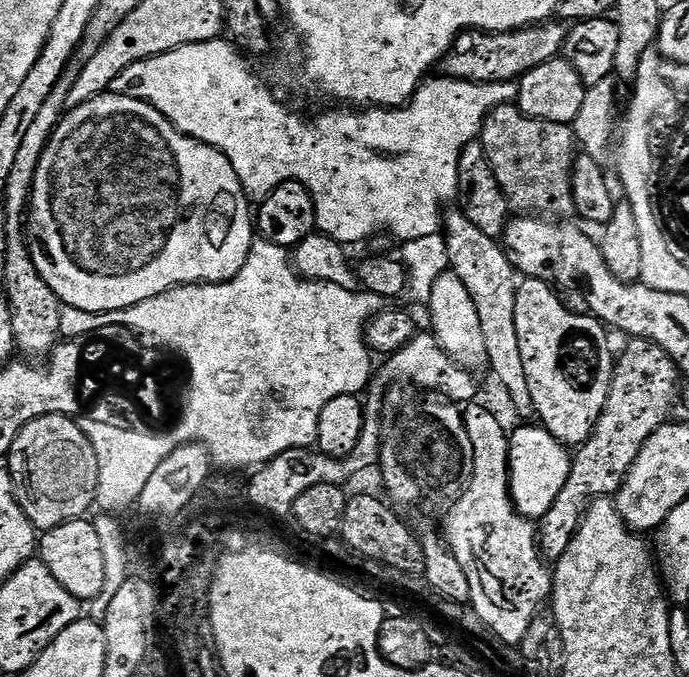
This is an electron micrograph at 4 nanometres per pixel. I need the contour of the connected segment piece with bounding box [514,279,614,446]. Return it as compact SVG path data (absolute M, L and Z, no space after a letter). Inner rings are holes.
M525 279L516 289L516 301L514 302L514 326L518 326L518 347L522 350L522 367L526 369L526 382L530 385L530 398L534 398L532 407L535 419L539 421L546 431L558 442L565 446L579 446L585 444L606 406L608 397L608 383L612 380L612 369L614 367L614 352L607 348L607 336L609 329L601 324L595 316L583 314L575 316L558 297L555 296L553 285L544 283L543 280ZM577 332L580 336L585 336L592 344L597 344L592 356L596 359L596 364L600 367L600 377L596 384L575 384L568 377L568 372L564 369L564 364L560 361L560 351L564 348L564 339Z

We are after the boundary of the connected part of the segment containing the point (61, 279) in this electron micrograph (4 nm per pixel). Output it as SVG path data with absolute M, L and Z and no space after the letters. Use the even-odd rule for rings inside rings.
M131 95L96 96L90 102L77 104L64 116L55 130L55 139L64 140L56 153L48 150L37 166L36 178L32 184L30 211L26 217L26 235L28 249L32 255L38 274L54 290L61 305L76 308L79 312L121 312L124 308L138 302L146 302L171 288L183 288L187 284L221 284L233 280L247 262L254 239L254 216L248 213L249 197L244 194L244 187L234 174L234 166L217 148L183 136L171 126L164 126L159 132L144 116L136 113L137 101Z

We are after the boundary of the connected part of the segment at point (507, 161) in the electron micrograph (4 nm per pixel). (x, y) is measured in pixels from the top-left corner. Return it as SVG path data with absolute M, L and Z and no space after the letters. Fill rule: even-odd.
M515 103L503 104L498 106L494 111L489 112L488 117L484 119L484 129L480 131L478 142L486 150L486 158L490 162L490 170L494 170L494 178L498 182L498 186L502 190L502 194L508 200L509 209L518 211L517 213L524 216L535 216L537 218L547 218L552 222L564 222L575 213L574 198L572 197L572 167L578 155L578 143L573 129L567 124L555 124L554 122L546 122L545 120L535 120L529 116L525 116Z

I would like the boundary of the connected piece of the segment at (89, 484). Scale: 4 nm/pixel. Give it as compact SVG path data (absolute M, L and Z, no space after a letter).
M50 414L31 420L14 438L6 467L18 506L41 533L66 522L85 519L96 504L98 457L90 440L71 416Z

